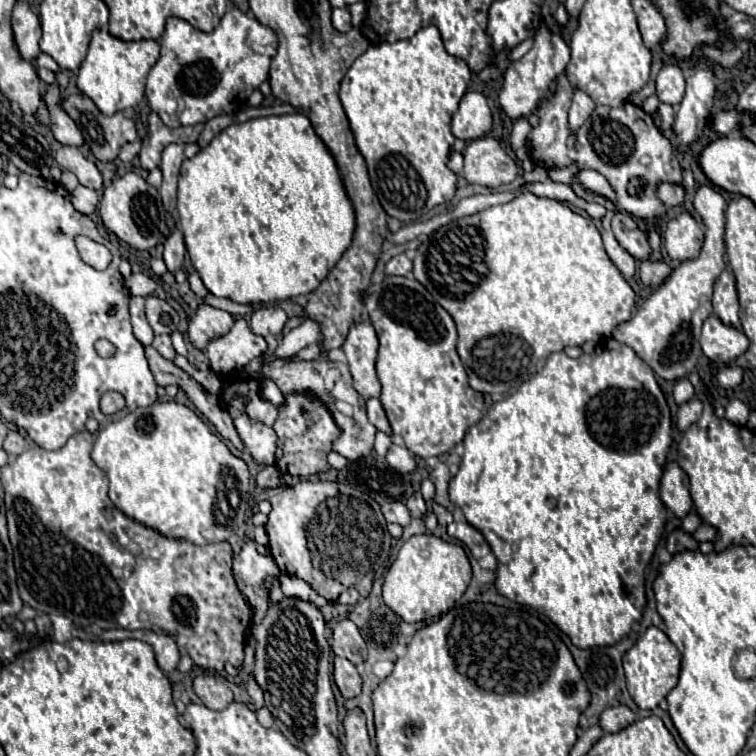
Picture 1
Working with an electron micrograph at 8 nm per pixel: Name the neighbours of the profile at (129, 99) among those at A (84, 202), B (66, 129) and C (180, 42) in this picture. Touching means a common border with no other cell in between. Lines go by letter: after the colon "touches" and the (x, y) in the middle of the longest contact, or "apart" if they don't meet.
A: apart
B: apart
C: touches (150, 69)

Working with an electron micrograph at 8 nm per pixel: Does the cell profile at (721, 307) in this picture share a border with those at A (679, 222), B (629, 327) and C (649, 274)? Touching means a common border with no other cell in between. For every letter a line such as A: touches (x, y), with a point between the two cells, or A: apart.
A: apart
B: touches (713, 291)
C: apart

